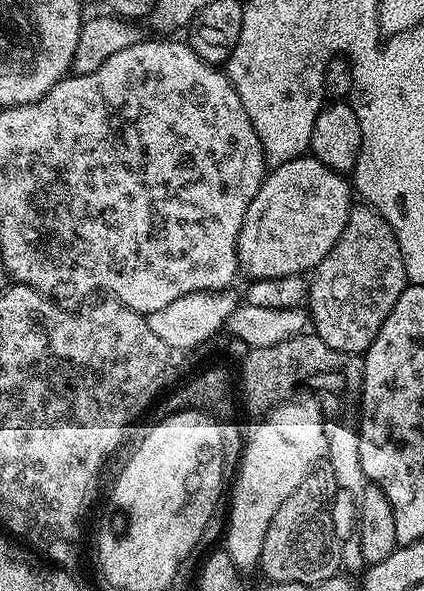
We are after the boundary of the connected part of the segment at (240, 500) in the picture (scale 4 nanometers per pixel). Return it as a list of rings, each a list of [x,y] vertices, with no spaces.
[[[294,399],[283,405],[274,405],[253,429],[245,454],[241,457],[241,470],[233,485],[233,498],[229,501],[229,526],[225,529],[223,552],[235,563],[238,573],[247,575],[261,564],[263,539],[267,527],[275,519],[275,511],[307,479],[311,470],[318,468],[319,459],[326,456],[325,426],[327,417],[313,401]]]

